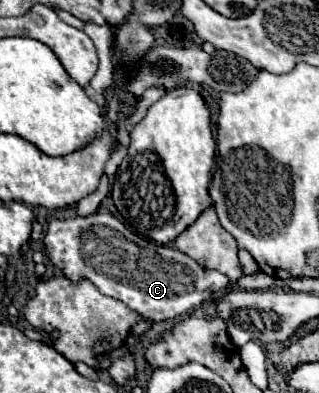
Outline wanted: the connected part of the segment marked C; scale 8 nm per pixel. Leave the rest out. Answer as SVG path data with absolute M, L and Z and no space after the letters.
M95 212L91 216L73 216L49 220L45 230L45 256L71 282L87 278L105 296L121 300L139 314L131 334L143 334L155 322L177 318L211 298L215 290L231 286L229 278L217 270L199 266L187 254L171 246L159 246L149 238L139 238L111 214Z

